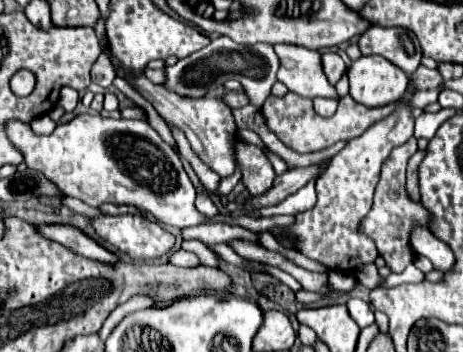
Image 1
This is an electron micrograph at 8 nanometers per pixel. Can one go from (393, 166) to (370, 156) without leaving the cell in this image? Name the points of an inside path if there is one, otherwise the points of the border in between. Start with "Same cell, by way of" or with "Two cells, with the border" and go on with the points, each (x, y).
Two cells, with the border (367, 214), (373, 205), (373, 196), (384, 161), (393, 152), (394, 147), (405, 144), (413, 136)

